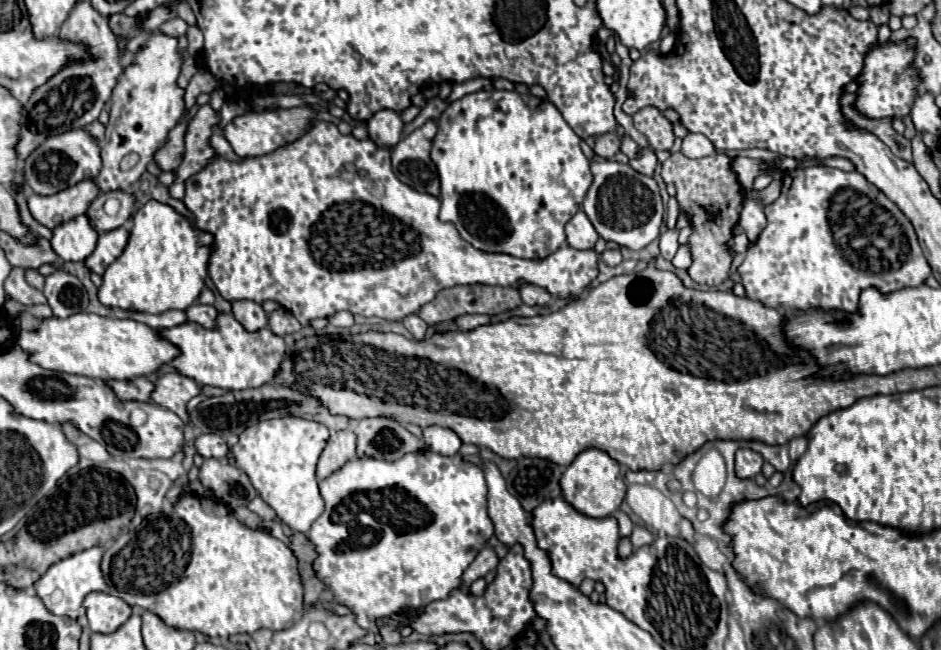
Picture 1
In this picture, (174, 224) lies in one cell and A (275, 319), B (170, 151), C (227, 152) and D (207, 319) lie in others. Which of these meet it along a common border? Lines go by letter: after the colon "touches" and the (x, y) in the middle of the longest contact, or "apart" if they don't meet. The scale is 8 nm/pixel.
A: apart
B: apart
C: apart
D: touches (190, 305)

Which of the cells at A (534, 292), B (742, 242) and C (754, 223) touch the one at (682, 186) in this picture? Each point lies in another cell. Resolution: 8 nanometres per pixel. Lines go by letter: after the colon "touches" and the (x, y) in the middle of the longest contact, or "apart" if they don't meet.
A: apart
B: touches (728, 241)
C: touches (740, 209)

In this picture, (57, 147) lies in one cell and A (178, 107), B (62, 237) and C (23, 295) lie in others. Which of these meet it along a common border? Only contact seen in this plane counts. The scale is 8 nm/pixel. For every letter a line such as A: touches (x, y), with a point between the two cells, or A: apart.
A: touches (101, 160)
B: apart
C: apart

